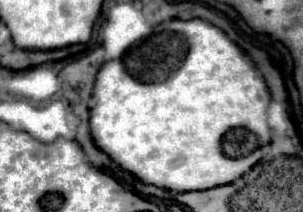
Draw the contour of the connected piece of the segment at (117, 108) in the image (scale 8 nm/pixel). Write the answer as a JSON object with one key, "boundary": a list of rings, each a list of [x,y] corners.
{"boundary":[[[200,18],[168,20],[160,26],[156,26],[154,32],[146,40],[134,44],[124,56],[102,64],[102,68],[96,76],[96,88],[94,90],[96,92],[92,94],[94,106],[90,108],[90,130],[92,130],[92,138],[96,142],[96,146],[100,150],[104,150],[124,170],[136,174],[136,178],[140,178],[142,182],[166,188],[170,192],[208,190],[214,186],[232,184],[236,178],[242,178],[262,158],[262,148],[272,142],[272,132],[270,132],[270,126],[266,122],[266,110],[268,110],[268,104],[272,98],[270,98],[266,80],[260,76],[256,64],[248,58],[248,54],[236,42],[232,42],[224,30],[220,30],[218,26],[214,26],[206,20],[200,20]]]}

